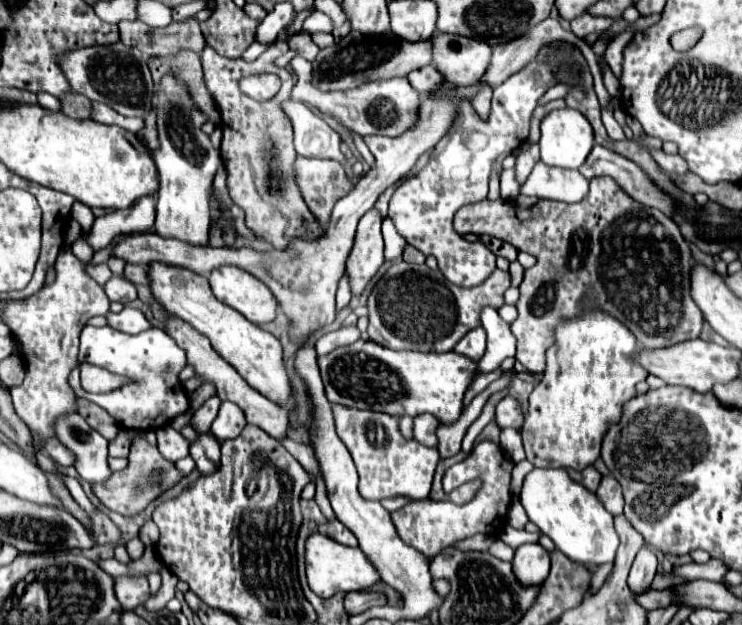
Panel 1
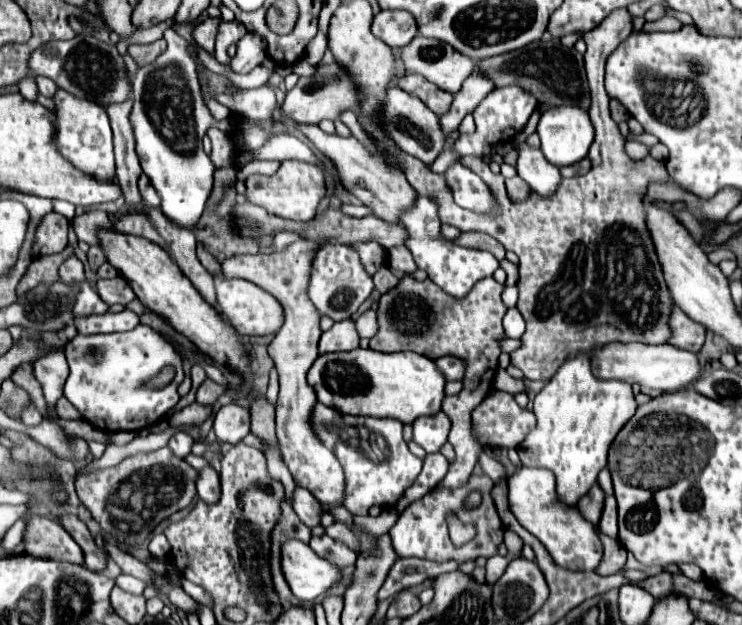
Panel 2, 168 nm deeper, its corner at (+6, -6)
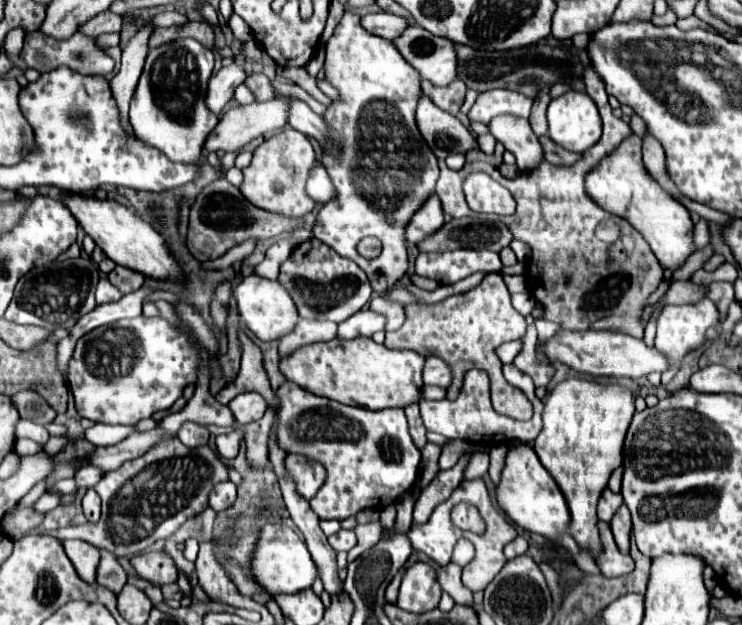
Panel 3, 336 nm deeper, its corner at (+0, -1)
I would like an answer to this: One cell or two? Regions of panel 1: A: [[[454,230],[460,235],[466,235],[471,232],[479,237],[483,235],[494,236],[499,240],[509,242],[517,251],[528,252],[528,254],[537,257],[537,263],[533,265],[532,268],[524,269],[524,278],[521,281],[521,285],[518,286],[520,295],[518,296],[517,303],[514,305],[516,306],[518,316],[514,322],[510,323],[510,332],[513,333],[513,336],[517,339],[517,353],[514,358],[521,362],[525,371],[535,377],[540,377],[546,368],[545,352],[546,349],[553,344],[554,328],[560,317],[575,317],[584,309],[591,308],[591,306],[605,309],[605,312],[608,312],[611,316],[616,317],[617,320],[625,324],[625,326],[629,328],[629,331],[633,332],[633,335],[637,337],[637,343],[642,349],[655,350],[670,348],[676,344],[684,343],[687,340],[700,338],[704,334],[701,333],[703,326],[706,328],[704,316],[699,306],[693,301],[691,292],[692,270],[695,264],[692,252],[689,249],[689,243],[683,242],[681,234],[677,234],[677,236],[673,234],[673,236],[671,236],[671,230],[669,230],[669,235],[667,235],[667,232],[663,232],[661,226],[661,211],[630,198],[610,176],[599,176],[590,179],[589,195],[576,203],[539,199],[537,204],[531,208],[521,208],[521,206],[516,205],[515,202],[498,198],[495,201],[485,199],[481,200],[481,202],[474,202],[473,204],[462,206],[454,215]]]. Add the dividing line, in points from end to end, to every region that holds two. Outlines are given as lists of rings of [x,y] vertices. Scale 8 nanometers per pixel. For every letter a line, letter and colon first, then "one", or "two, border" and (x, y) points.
A: one

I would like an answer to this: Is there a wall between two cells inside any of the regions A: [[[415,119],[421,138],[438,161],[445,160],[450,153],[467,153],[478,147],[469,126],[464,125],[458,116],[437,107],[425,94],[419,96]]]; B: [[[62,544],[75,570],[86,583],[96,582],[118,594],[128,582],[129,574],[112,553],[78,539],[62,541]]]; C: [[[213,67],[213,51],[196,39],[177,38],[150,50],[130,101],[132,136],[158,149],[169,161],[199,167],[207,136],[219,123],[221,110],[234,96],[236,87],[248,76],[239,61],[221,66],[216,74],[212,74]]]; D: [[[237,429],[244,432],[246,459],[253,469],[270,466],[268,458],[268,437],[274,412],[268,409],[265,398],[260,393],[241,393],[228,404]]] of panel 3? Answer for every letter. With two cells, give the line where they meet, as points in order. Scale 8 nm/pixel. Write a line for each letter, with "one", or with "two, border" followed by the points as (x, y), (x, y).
A: one
B: two, border (99, 549), (99, 560), (95, 572), (96, 581)
C: two, border (212, 74), (208, 79), (205, 89), (205, 104), (219, 114)
D: two, border (268, 409), (259, 418), (244, 424), (240, 428)

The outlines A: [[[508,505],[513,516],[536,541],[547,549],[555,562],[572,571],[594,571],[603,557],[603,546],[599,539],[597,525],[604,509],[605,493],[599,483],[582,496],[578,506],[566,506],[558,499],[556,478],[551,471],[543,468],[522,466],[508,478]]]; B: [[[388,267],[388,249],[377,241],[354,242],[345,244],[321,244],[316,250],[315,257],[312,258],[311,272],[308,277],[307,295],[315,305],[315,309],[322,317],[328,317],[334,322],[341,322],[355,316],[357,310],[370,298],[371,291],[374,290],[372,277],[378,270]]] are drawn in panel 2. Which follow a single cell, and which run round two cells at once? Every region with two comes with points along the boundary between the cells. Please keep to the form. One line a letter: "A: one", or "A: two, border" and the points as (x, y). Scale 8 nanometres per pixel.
A: two, border (576, 506), (578, 511), (596, 526)
B: two, border (350, 245), (358, 256), (362, 267), (371, 277)

